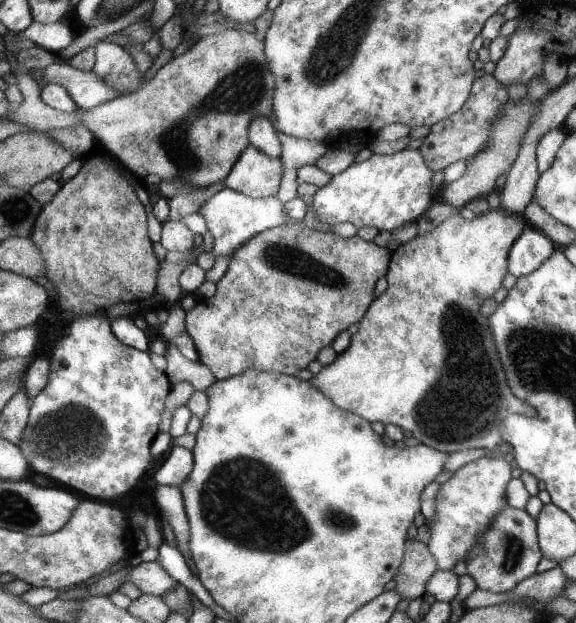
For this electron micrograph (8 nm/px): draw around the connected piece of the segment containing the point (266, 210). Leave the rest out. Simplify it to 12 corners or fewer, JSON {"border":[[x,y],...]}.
{"border":[[224,188],[200,214],[213,254],[232,255],[261,231],[294,222],[277,195]]}

